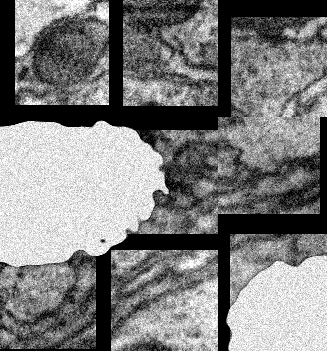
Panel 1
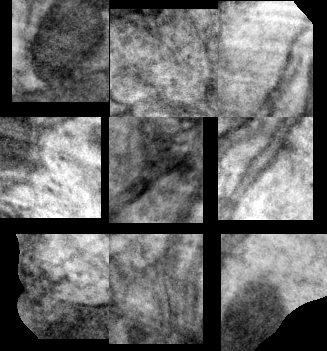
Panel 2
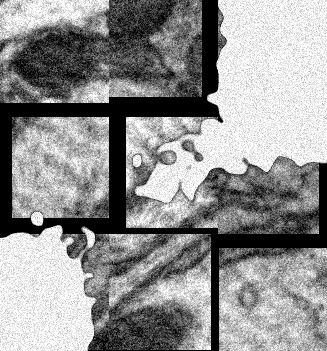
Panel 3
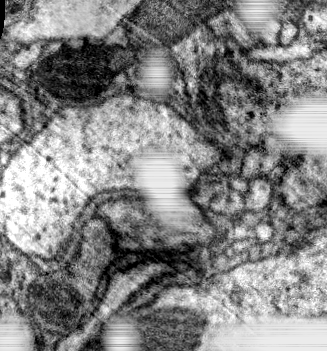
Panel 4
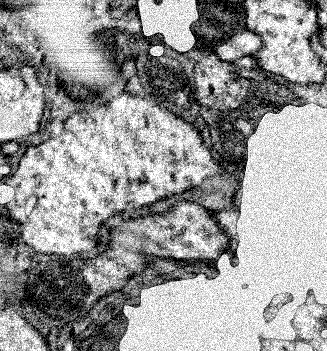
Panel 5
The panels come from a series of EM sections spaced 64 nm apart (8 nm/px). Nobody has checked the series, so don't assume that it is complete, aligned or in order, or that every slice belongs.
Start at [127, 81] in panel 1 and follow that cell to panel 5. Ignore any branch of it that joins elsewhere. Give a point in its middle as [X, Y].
[61, 189]

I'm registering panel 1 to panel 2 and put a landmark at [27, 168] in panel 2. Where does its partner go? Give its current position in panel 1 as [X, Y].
[69, 96]

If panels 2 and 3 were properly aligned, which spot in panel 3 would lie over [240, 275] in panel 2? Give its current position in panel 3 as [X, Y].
[160, 297]

